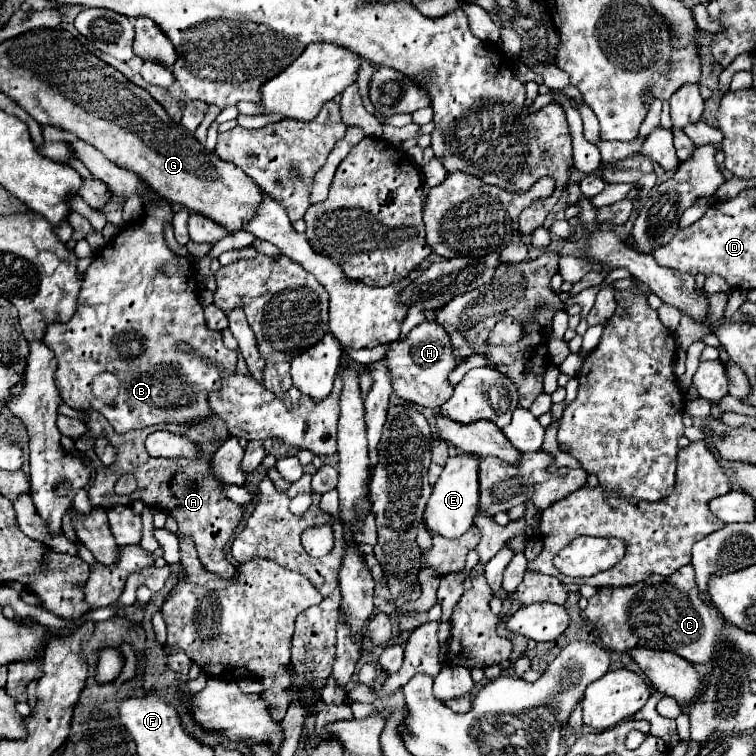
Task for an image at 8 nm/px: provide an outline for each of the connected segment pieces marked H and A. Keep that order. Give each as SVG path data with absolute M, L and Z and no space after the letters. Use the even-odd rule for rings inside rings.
M424 321L414 327L404 341L394 341L394 345L388 347L384 359L390 367L392 389L406 403L436 409L450 399L452 385L448 383L448 375L458 363L452 357L452 343L448 333L436 321Z
M86 411L86 415L88 415L86 417L88 433L78 439L78 445L76 445L78 451L96 459L96 455L90 455L92 443L96 437L106 437L118 449L118 463L114 463L112 469L106 469L104 465L100 469L100 463L96 465L98 467L96 483L88 489L90 503L94 507L110 509L116 505L132 505L134 501L142 501L148 507L154 507L160 511L170 511L170 515L174 519L178 519L178 523L182 525L176 535L194 539L196 549L198 549L198 559L204 565L204 569L214 575L220 575L222 579L234 577L236 567L226 561L224 547L230 541L230 537L234 535L234 529L238 527L238 523L242 519L242 505L238 505L226 497L224 484L213 475L211 470L211 459L214 457L214 453L226 439L230 439L230 431L226 431L226 423L222 423L222 419L218 419L218 415L212 413L208 423L170 425L168 431L182 433L182 435L188 435L190 439L194 439L198 443L198 447L202 449L202 457L194 459L194 461L192 459L162 459L162 457L154 459L146 453L144 441L150 433L156 431L156 427L146 427L146 429L128 431L128 433L120 435L110 427L110 423L102 415L98 415L98 411ZM134 447L138 447L138 449L134 449ZM126 473L138 477L138 489L130 495L116 495L114 485Z

